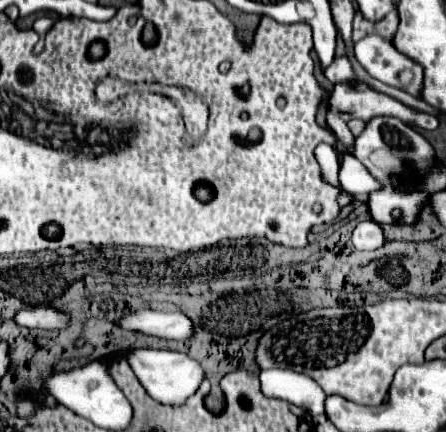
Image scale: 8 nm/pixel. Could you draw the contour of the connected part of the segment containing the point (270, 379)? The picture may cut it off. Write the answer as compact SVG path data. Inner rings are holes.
M271 368L271 370L261 370L259 380L265 396L287 400L295 406L305 408L313 416L325 414L327 396L319 388L319 384L315 384L315 380L311 380L309 376L283 368Z

